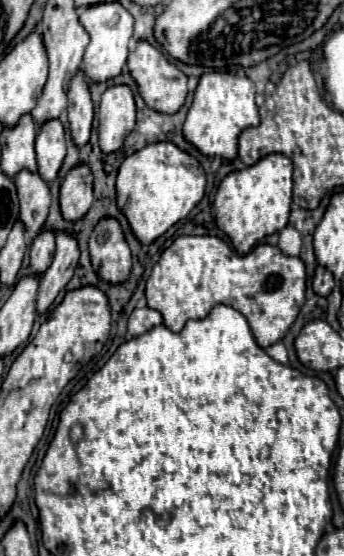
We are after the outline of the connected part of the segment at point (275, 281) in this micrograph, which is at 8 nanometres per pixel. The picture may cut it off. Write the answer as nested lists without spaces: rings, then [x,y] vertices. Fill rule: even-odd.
[[[178,236],[170,248],[166,248],[152,268],[152,274],[146,282],[146,300],[148,306],[158,310],[164,316],[164,324],[172,332],[180,332],[188,318],[200,320],[206,318],[208,312],[216,304],[226,304],[236,308],[250,322],[252,334],[262,348],[268,348],[284,338],[288,328],[294,324],[306,292],[306,266],[296,256],[286,256],[278,246],[260,244],[250,254],[236,254],[222,238],[216,236]]]

